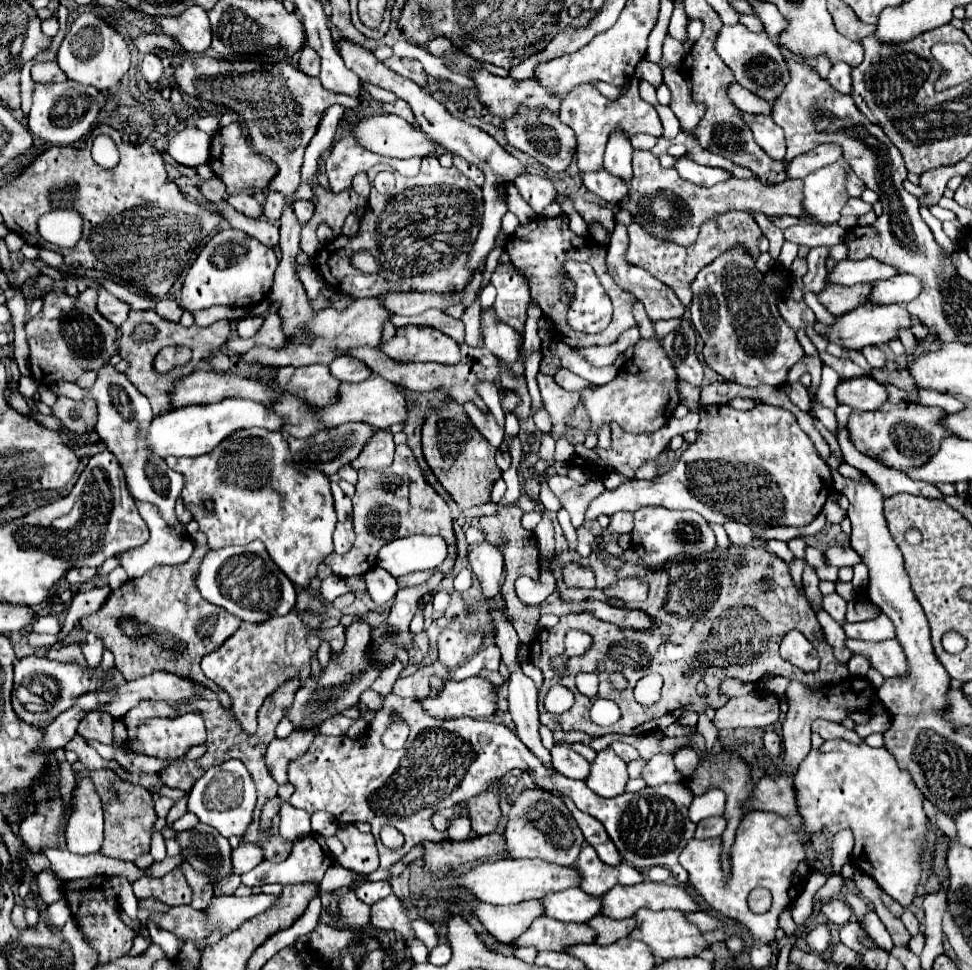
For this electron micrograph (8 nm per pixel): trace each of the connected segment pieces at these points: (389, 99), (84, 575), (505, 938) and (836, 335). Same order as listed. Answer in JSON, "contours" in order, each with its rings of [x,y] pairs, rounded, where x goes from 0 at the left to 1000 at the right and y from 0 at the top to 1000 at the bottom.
{"contours":[[[[372,86],[372,92],[374,94],[379,94],[387,104],[391,104],[391,106],[403,106],[405,105],[405,96],[401,94],[395,94],[395,92],[391,92],[391,90],[387,90],[387,88],[381,88],[381,86]]],[[[91,585],[88,587],[74,587],[74,589],[68,591],[68,597],[70,597],[72,603],[88,601],[88,599],[93,599],[97,595],[97,591],[99,591],[99,587],[91,587]]],[[[539,929],[531,933],[492,931],[484,933],[481,937],[488,945],[492,945],[492,949],[502,958],[504,964],[521,974],[533,968],[549,947],[560,943],[560,935],[556,935],[556,929]]],[[[887,314],[881,316],[879,321],[864,325],[862,331],[856,337],[850,337],[846,333],[840,333],[837,339],[848,345],[852,352],[868,358],[868,360],[887,360],[891,356],[907,356],[907,354],[916,354],[918,349],[924,349],[926,339],[936,339],[938,337],[938,329],[936,323],[932,321],[930,314]]]]}

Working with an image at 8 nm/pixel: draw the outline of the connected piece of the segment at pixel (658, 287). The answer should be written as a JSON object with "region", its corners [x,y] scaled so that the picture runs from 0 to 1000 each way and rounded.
{"region":[[[634,230],[634,236],[632,236],[632,242],[628,246],[628,253],[626,253],[626,265],[623,265],[623,273],[626,273],[626,279],[628,284],[632,286],[632,290],[644,298],[644,300],[650,300],[654,304],[656,310],[663,312],[665,316],[665,325],[669,331],[683,331],[683,329],[691,329],[691,327],[702,327],[704,325],[704,316],[702,312],[695,308],[693,300],[689,296],[685,296],[683,292],[675,290],[675,286],[671,286],[667,279],[663,279],[660,275],[654,275],[650,271],[646,271],[642,267],[642,261],[646,257],[646,238],[644,238],[644,232],[640,230]]]}

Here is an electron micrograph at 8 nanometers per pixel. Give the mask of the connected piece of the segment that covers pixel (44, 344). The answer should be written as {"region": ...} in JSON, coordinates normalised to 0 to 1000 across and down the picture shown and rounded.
{"region":[[[53,298],[43,308],[43,321],[27,333],[31,382],[41,397],[53,397],[56,393],[78,395],[86,382],[107,378],[113,368],[121,364],[123,341],[101,323],[99,298],[88,298],[80,306],[72,306],[66,300]]]}

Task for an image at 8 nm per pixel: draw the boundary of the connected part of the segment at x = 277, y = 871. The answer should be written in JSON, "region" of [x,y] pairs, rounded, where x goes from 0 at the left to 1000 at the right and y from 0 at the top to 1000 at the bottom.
{"region":[[[315,861],[309,869],[302,871],[298,884],[288,890],[270,888],[259,898],[249,902],[249,912],[270,914],[274,910],[305,912],[305,910],[323,910],[327,912],[335,896],[344,890],[340,875],[333,869],[327,869],[323,861]]]}

